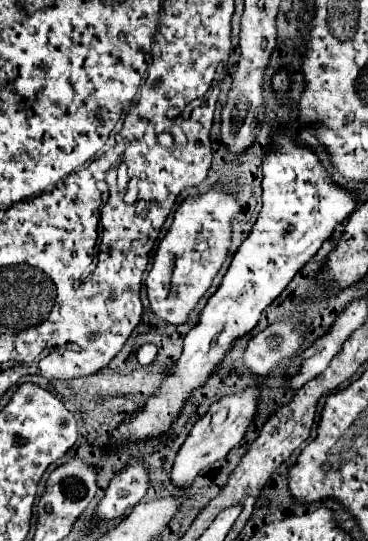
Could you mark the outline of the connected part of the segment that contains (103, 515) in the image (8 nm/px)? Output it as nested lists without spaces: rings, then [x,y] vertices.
[[[142,461],[128,465],[122,473],[116,473],[110,487],[96,509],[96,517],[102,523],[122,517],[132,509],[148,491],[148,471]]]

